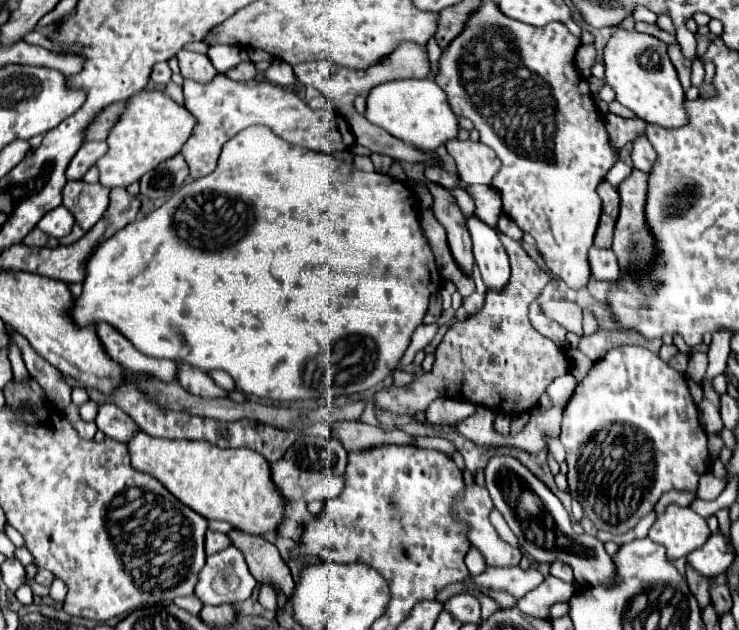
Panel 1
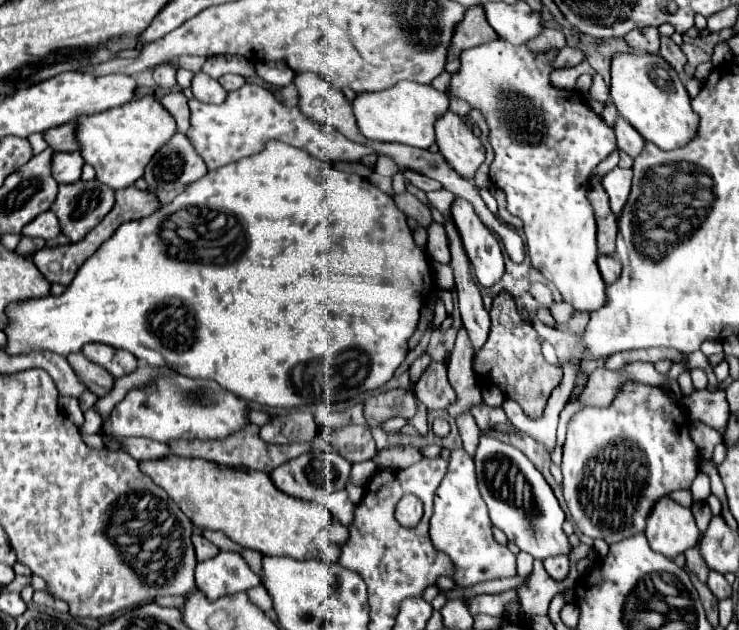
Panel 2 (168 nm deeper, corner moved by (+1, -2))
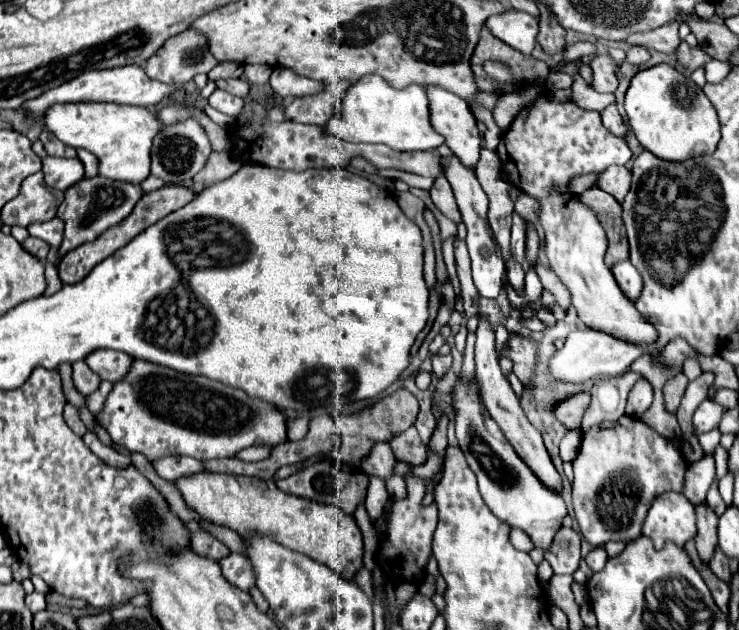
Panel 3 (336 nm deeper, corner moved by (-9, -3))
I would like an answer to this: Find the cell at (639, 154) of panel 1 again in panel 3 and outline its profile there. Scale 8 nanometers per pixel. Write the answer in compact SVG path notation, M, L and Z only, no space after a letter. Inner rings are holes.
M614 104L608 106L608 108L602 112L602 122L604 122L604 126L606 126L614 136L618 136L618 138L626 138L628 132L630 132L630 128L624 124L624 120L622 120L622 116L620 116L620 112L618 112L618 108L616 108Z

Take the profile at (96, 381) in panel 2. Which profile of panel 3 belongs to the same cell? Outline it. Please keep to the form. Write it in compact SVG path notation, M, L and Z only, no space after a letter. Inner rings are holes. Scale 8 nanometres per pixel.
M84 360L82 362L76 362L76 364L72 364L72 370L74 370L74 374L72 374L72 378L74 378L74 386L82 392L82 394L92 394L98 386L100 386L100 376L96 374L96 372L92 372L90 368L88 368L88 364L84 364Z

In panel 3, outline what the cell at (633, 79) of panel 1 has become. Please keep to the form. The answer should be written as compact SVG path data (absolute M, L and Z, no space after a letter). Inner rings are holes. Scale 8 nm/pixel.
M656 64L636 72L630 80L624 108L638 142L662 160L686 160L712 154L720 140L718 116L710 100L704 96L702 88L676 72L670 64Z

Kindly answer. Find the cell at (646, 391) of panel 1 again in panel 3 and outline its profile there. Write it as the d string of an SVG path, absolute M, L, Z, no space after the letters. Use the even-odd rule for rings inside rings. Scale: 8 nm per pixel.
M628 414L612 424L590 428L582 436L578 456L572 464L572 506L580 532L592 546L604 546L610 540L636 540L642 534L654 498L670 490L682 492L688 470L688 462L676 440L660 436L640 418Z

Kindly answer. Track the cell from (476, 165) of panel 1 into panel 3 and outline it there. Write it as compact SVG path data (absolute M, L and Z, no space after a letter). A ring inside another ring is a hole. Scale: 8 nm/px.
M426 86L428 98L430 98L430 120L432 120L432 128L444 136L446 146L454 152L454 156L460 158L460 162L466 168L476 168L478 160L480 160L480 150L482 150L482 134L476 128L476 118L472 114L472 110L468 108L468 104L458 98L456 94L436 88L436 86Z

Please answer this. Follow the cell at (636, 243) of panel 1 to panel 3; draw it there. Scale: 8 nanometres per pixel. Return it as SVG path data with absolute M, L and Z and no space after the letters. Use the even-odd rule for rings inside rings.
M612 166L606 168L600 176L598 176L598 186L612 194L618 202L622 202L626 198L626 194L630 192L630 182L632 182L632 172L626 166Z

